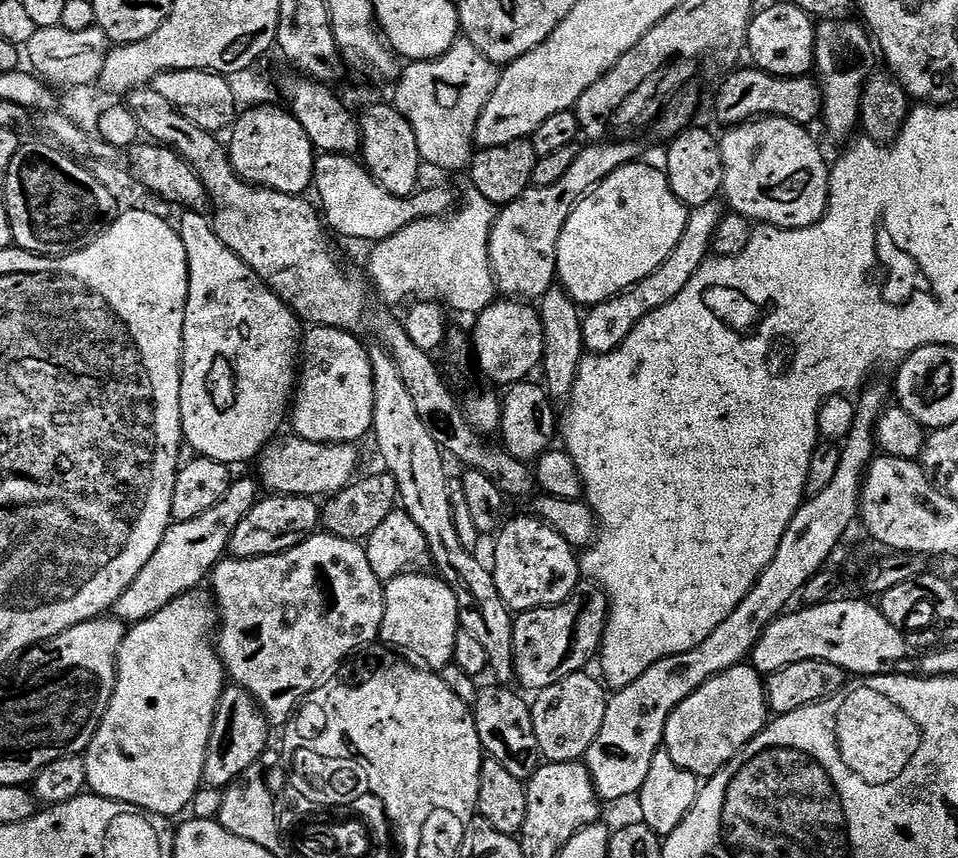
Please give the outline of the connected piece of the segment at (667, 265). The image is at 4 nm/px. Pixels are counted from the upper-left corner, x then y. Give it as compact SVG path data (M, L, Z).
M713 202L689 211L686 230L682 230L682 238L678 238L678 246L674 246L670 258L666 258L666 262L662 262L662 266L658 266L654 274L646 274L642 282L630 286L625 292L619 292L606 302L591 305L587 309L582 323L584 347L589 353L601 356L618 350L618 346L622 346L622 342L630 338L630 330L634 330L634 326L638 326L638 322L642 322L646 314L654 314L654 310L662 310L666 302L674 302L674 298L678 298L678 294L686 290L690 278L694 278L694 274L698 274L704 261L709 259L714 230L722 215L722 209L718 205L719 203Z

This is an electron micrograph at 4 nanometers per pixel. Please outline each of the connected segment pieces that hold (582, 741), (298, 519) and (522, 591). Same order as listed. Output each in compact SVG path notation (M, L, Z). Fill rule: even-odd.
M587 671L575 672L562 678L562 682L554 682L554 686L546 686L541 692L535 693L530 707L534 718L534 734L538 734L540 754L545 761L553 764L583 761L590 746L594 746L594 738L598 738L598 730L602 730L602 721L606 719L610 696L597 677L596 681L588 675Z
M265 495L257 499L256 505L238 522L234 534L230 534L227 555L238 560L266 558L282 554L311 536L317 535L322 524L322 508L311 496L274 496Z
M535 515L520 516L517 520L509 519L501 527L496 540L496 553L490 559L490 571L494 582L498 586L498 594L502 602L513 613L529 612L535 608L545 608L555 604L564 604L566 598L575 590L576 585L582 580L582 564L578 559L577 549L571 548L545 520L537 518Z

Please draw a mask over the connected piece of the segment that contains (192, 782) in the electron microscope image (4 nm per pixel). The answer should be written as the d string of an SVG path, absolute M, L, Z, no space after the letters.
M193 590L186 596L180 596L174 602L170 602L170 606L162 606L162 610L158 610L158 614L131 625L125 631L120 652L116 655L114 694L110 698L110 706L102 718L98 730L93 734L92 741L88 743L88 750L84 756L88 788L95 795L105 796L111 800L121 800L124 805L131 806L136 810L143 810L148 814L173 818L172 816L178 815L183 808L185 811L191 805L196 792L201 789L204 779L204 763L206 762L208 743L210 742L210 734L216 717L216 708L220 705L220 695L226 687L226 673L224 664L220 661L219 651L214 647L214 629L218 624L218 613L213 601L207 595L204 597L199 596L200 594L199 591Z

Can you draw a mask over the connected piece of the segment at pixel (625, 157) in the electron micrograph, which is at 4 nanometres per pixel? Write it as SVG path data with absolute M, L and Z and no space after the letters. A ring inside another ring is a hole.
M592 142L587 145L589 148L581 147L580 156L574 158L570 170L566 170L566 174L562 174L562 178L558 178L554 186L542 186L541 188L529 186L520 197L514 198L512 202L499 209L499 216L490 234L489 256L493 274L496 277L497 289L505 297L519 298L524 302L536 302L552 289L553 284L557 283L558 238L570 214L574 214L574 210L584 201L585 196L593 192L607 176L614 174L614 170L633 163L639 157L636 156L640 152L638 145L624 143L628 142Z

